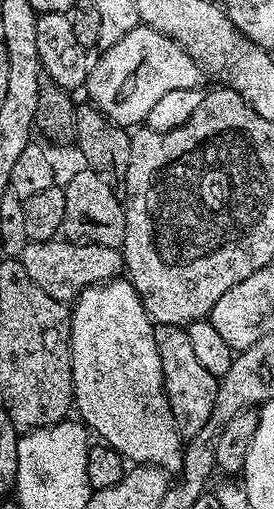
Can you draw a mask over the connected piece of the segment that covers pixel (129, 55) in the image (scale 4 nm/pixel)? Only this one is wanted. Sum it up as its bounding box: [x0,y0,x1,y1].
[86,25,206,129]

